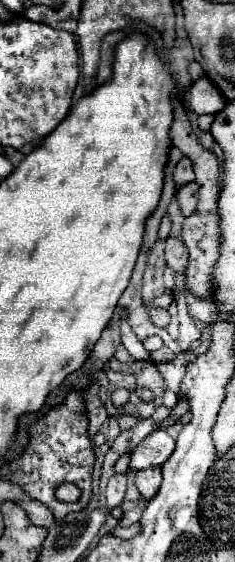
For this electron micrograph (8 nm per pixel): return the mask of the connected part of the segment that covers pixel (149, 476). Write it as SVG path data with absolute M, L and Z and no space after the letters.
M155 466L155 468L145 468L145 470L137 472L135 486L143 500L151 500L161 486L161 468Z

